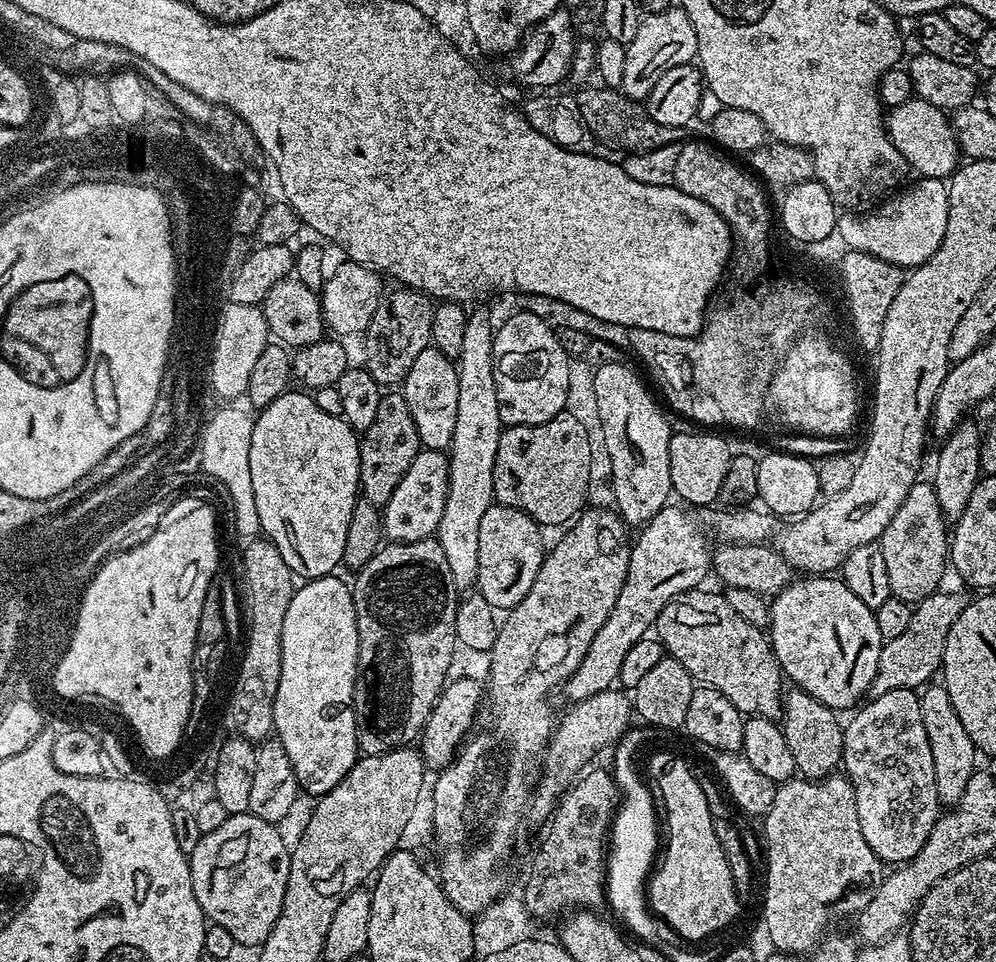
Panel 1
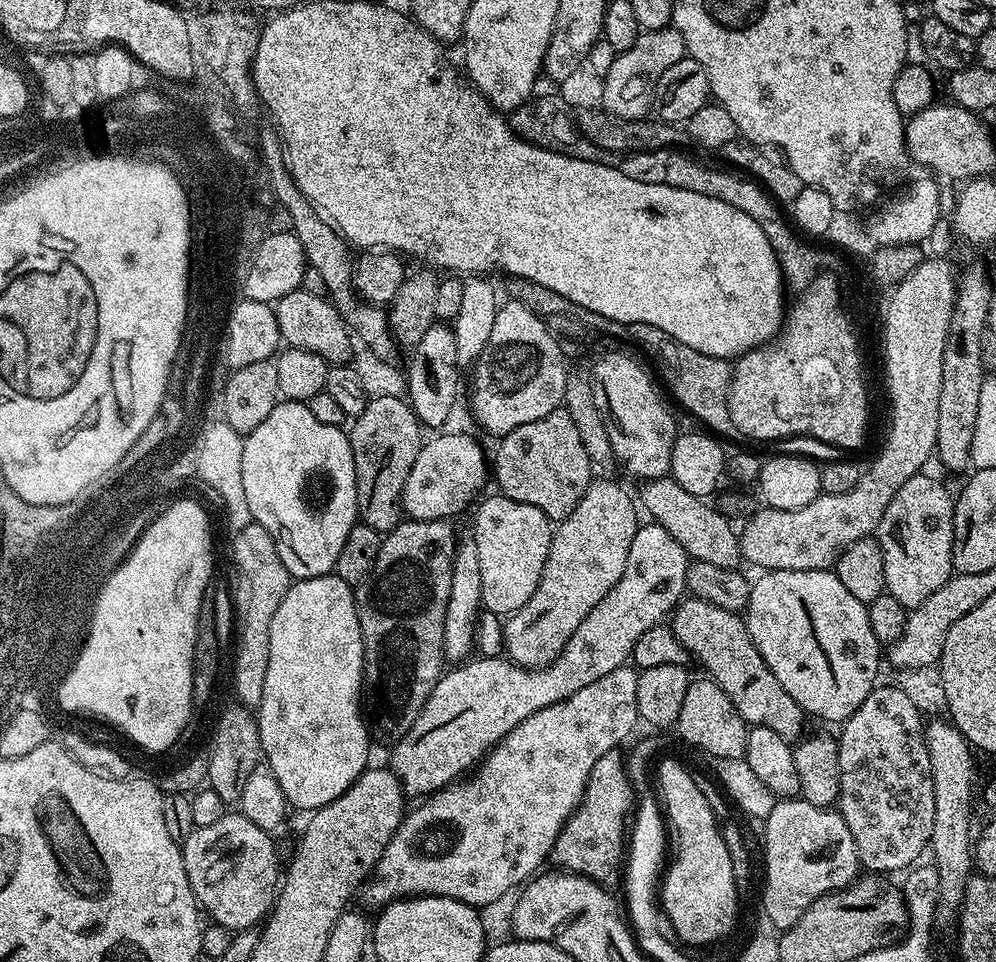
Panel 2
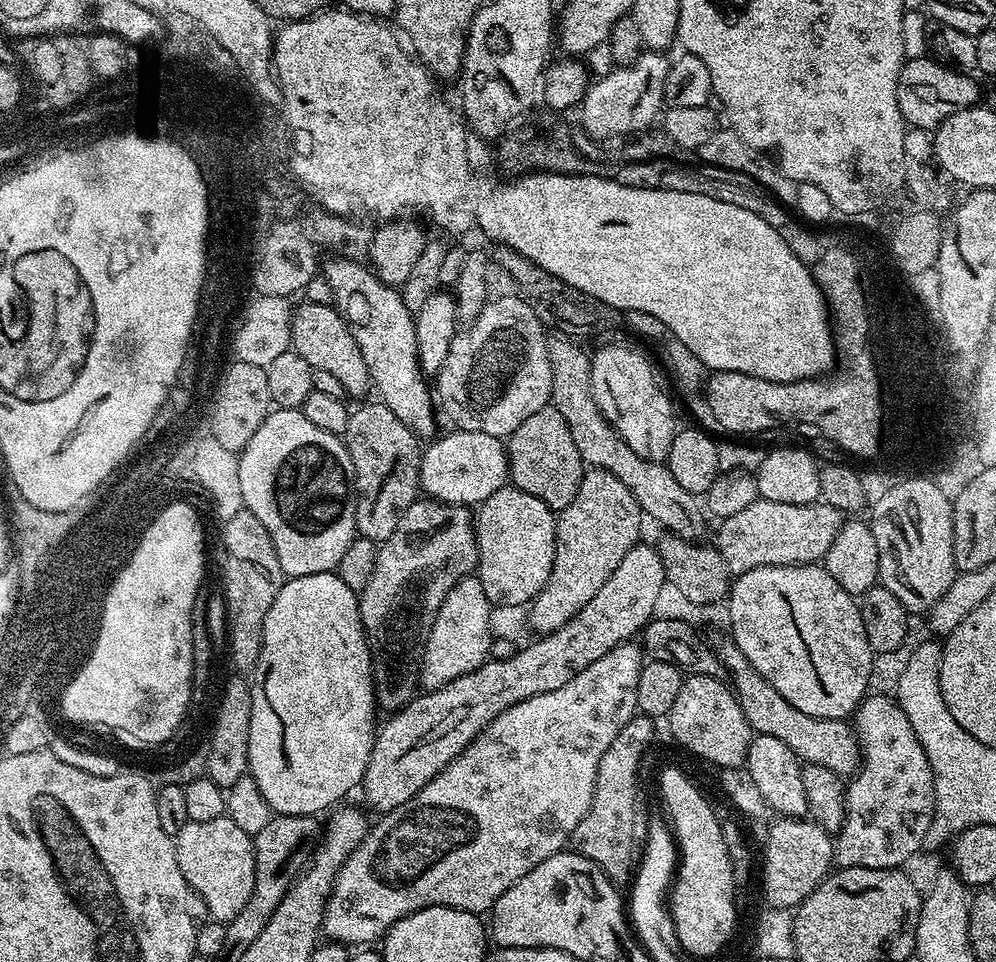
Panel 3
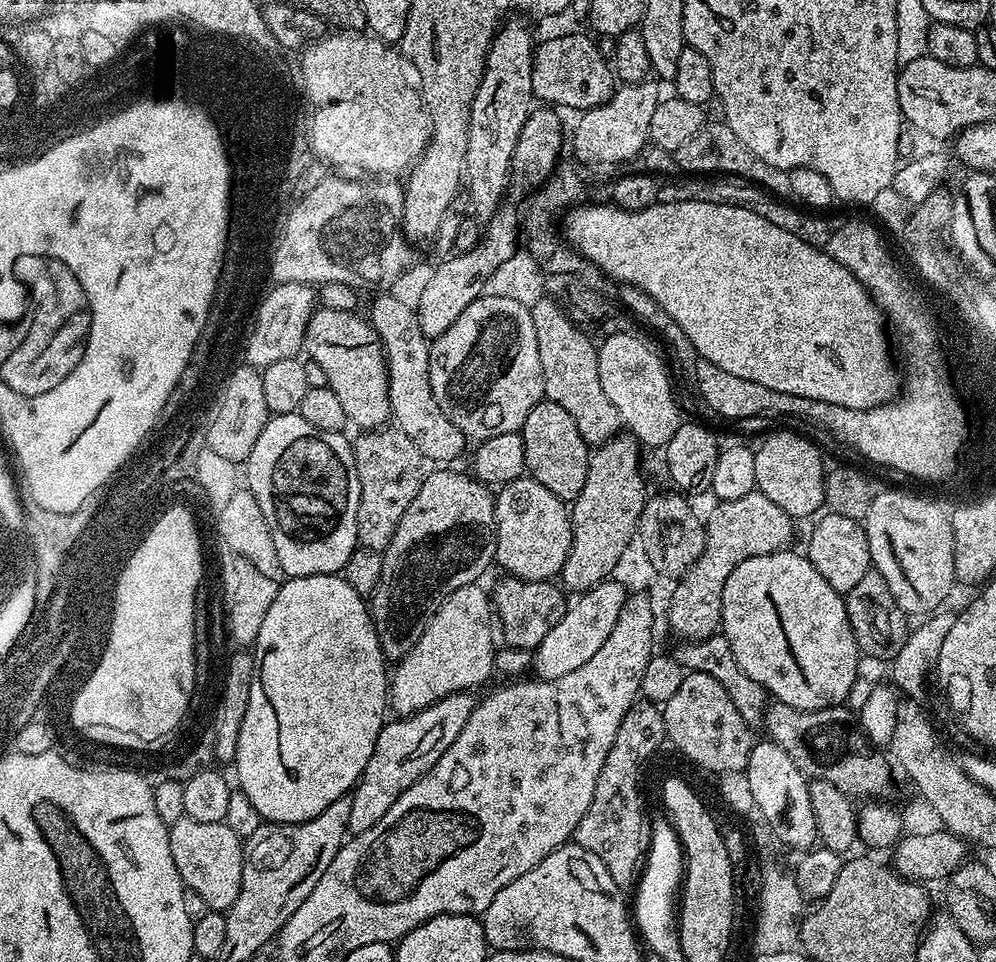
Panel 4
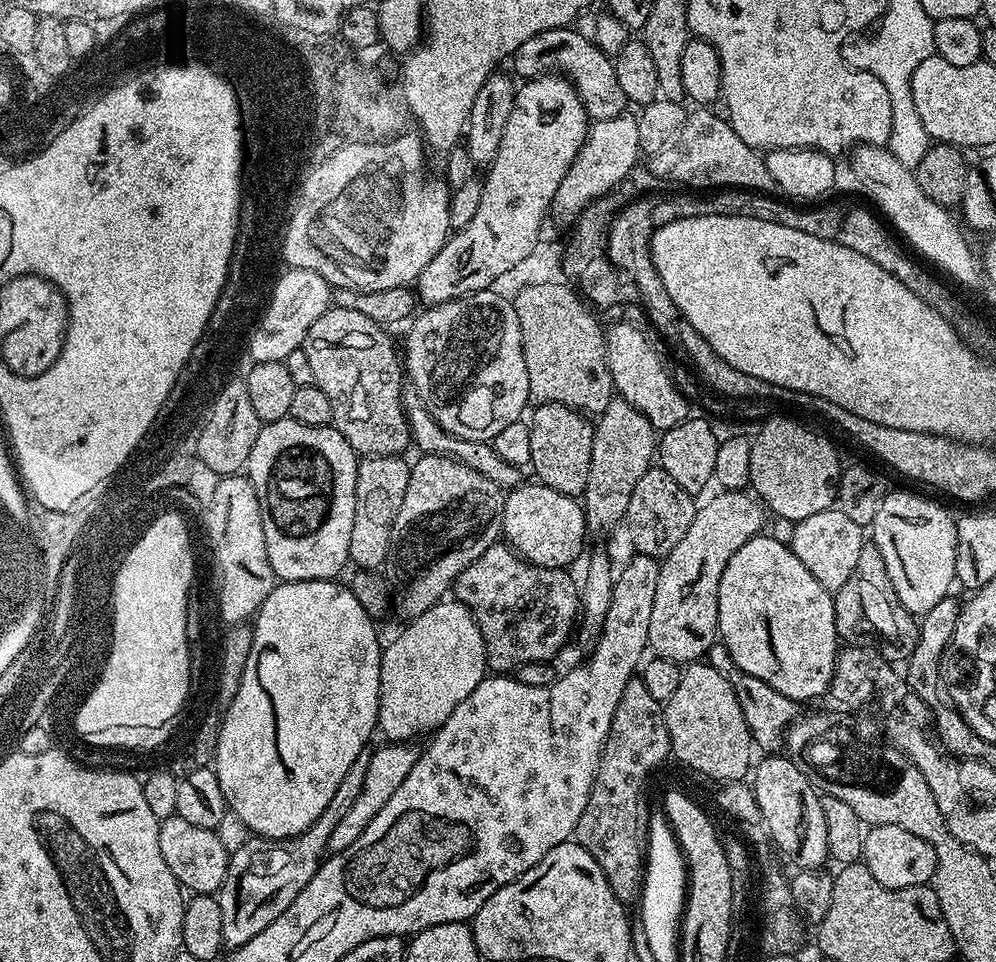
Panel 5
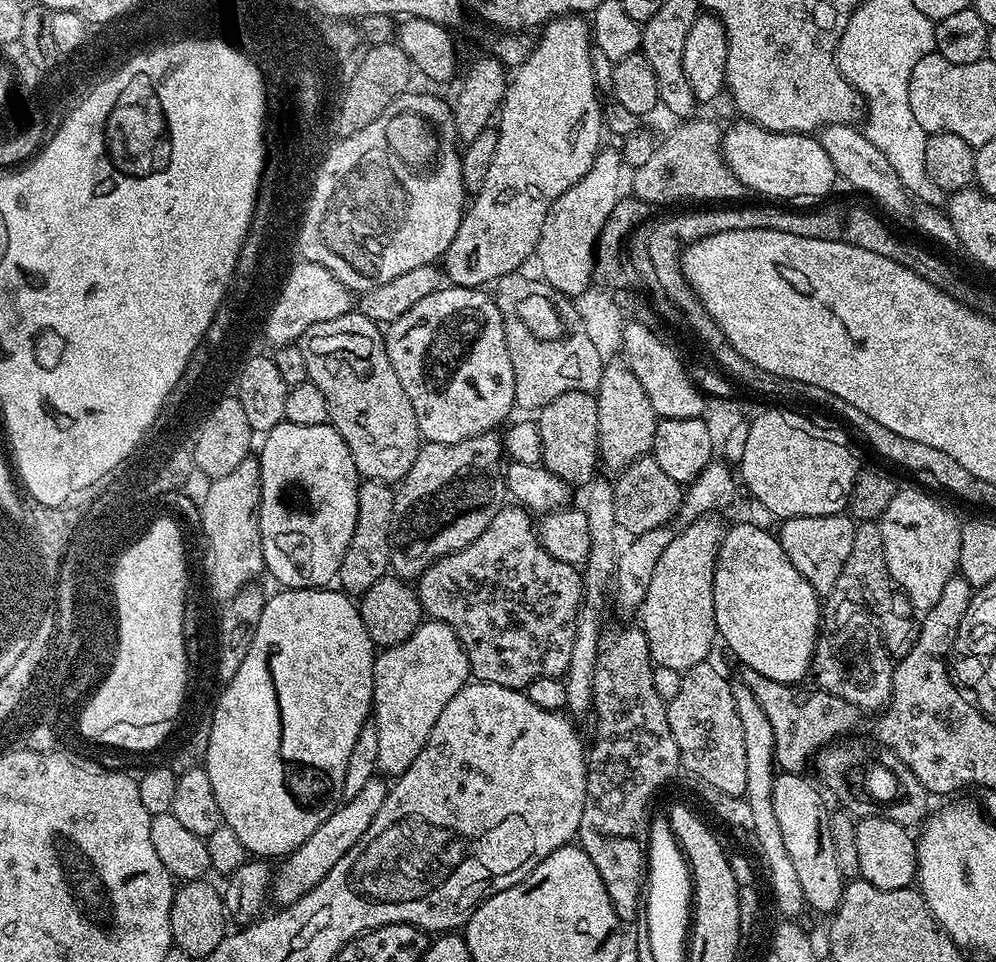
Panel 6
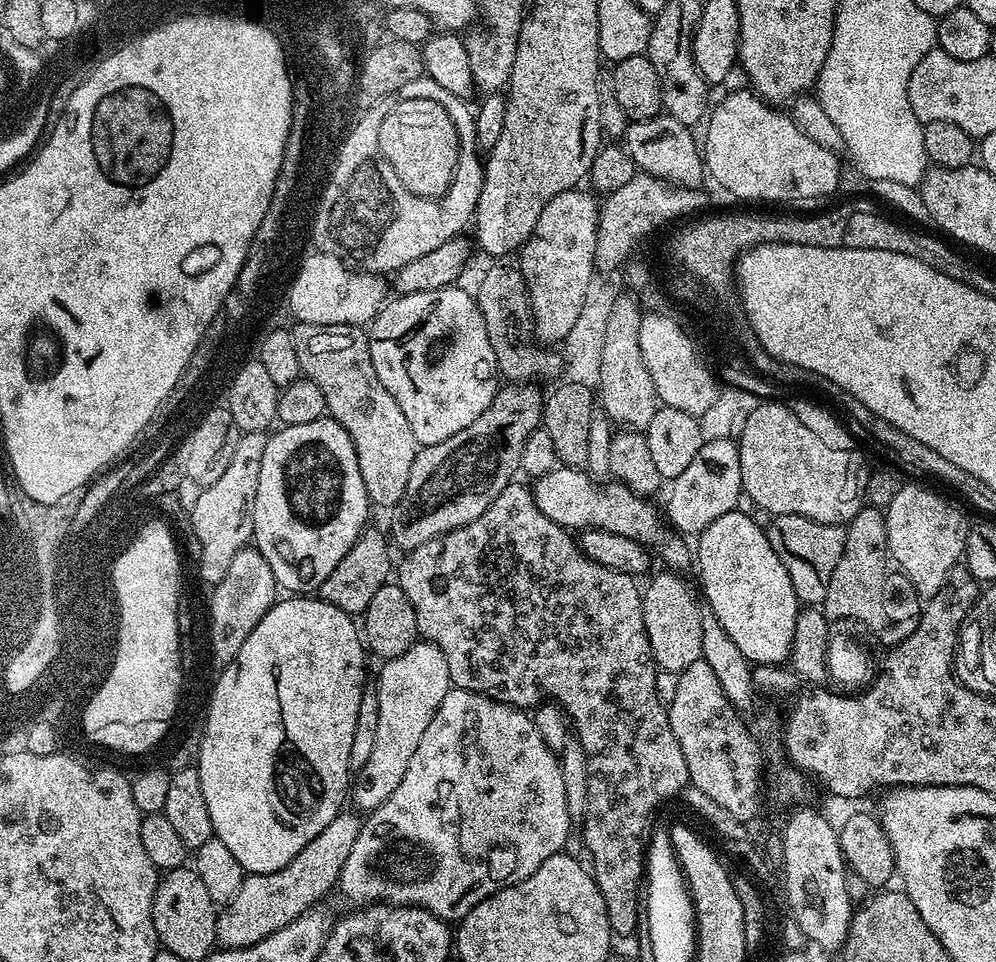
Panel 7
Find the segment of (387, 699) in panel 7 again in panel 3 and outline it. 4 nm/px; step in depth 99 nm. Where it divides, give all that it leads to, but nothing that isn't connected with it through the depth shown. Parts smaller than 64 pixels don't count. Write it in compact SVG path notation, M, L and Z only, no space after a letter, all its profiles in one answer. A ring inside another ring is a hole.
M479 575L462 577L450 594L446 594L434 618L434 626L424 647L424 658L420 662L420 684L425 689L446 686L454 682L454 678L462 678L462 674L470 674L485 664L494 639L492 612L494 605L486 598Z

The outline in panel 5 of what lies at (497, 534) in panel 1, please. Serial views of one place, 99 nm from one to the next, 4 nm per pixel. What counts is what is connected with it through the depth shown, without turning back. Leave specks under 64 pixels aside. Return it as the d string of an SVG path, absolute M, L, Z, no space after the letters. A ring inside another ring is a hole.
M521 482L504 498L499 522L503 539L516 555L543 568L567 569L584 552L584 535L589 535L584 521L584 505L577 497L550 490L539 482Z

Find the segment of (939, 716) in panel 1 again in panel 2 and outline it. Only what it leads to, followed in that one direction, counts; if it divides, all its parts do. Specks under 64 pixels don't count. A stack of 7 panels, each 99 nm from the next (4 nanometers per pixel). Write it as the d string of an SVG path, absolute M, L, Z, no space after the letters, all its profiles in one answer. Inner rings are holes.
M932 718L924 724L925 744L929 750L930 770L933 771L934 784L934 822L930 841L931 859L938 870L940 883L940 903L944 908L959 909L964 897L964 886L974 872L974 840L968 837L968 827L972 824L972 755L974 749L965 736L956 729L955 724L944 718Z

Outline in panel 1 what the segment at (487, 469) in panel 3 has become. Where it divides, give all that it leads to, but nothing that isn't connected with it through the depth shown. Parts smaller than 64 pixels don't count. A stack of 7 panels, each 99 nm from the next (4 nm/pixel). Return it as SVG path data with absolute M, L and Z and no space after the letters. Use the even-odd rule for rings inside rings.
M424 448L410 462L410 470L402 474L402 482L394 486L390 502L382 506L384 535L397 544L429 539L435 533L438 522L442 522L442 506L446 506L448 493L448 458L444 452Z

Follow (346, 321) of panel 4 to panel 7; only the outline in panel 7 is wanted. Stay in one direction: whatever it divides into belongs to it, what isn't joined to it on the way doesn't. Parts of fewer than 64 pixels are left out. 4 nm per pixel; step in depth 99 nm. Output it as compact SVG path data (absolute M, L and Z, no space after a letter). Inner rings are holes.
M297 323L291 333L298 350L301 373L307 379L318 382L326 397L327 415L341 424L354 442L354 450L358 454L358 470L362 474L362 483L366 485L369 501L375 507L377 504L385 510L395 508L406 490L406 482L410 482L410 466L414 466L418 445L414 430L410 430L410 422L406 422L406 414L402 414L402 406L394 402L394 394L390 394L390 390L386 390L386 386L382 386L378 380L374 362L370 362L367 331L354 324L313 324L311 327L303 327Z

